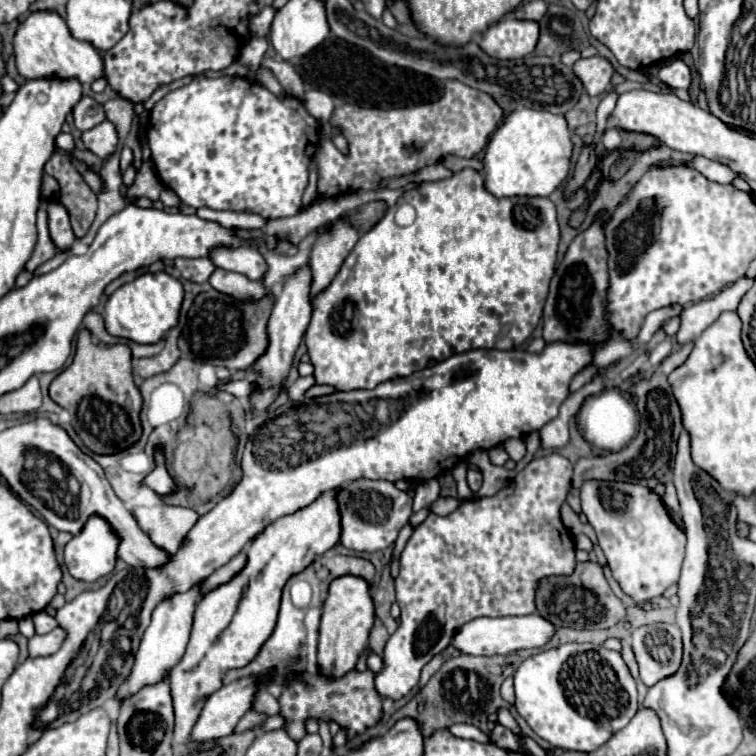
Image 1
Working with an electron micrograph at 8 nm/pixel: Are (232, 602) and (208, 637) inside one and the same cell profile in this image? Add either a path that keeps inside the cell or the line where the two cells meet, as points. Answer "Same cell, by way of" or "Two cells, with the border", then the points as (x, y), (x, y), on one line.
Same cell, by way of (223, 620)

